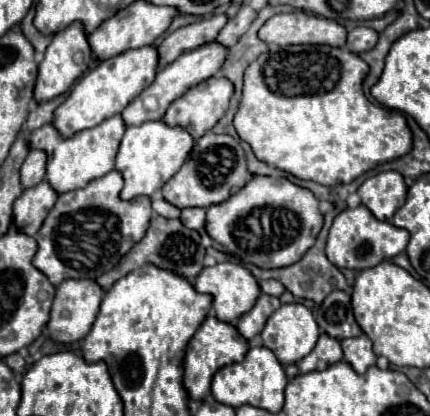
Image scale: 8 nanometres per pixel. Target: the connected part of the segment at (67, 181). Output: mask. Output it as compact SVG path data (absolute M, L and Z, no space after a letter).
M115 115L111 119L105 119L101 125L93 127L93 129L75 133L69 139L63 139L55 129L51 129L51 125L43 125L29 135L27 143L29 143L29 149L41 149L49 155L45 179L47 179L47 183L51 183L51 187L57 193L67 193L67 191L85 187L91 179L99 179L99 177L107 175L107 171L113 169L115 155L117 155L123 133L125 133L123 119L121 119L121 115Z

